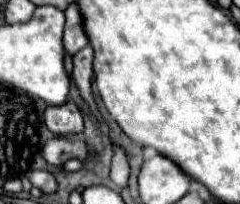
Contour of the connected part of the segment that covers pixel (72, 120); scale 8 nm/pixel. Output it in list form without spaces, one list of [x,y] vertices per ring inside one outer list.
[[[68,100],[62,106],[48,106],[44,112],[44,120],[46,126],[52,134],[60,136],[60,134],[80,134],[82,132],[82,112],[78,110],[78,106]]]

